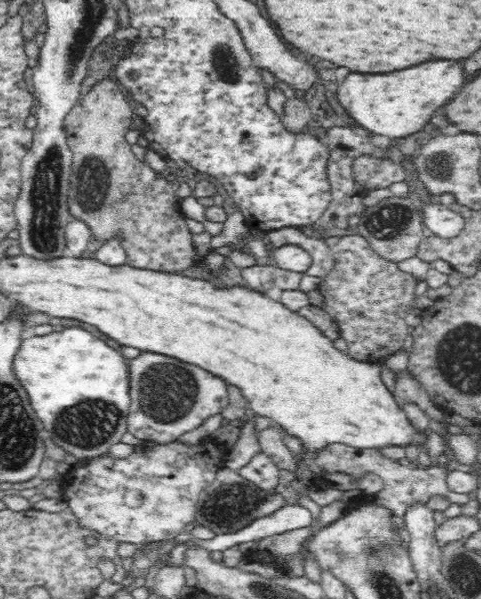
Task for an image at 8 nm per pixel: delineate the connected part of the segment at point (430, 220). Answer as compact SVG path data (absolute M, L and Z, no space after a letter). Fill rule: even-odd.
M425 202L421 211L424 224L439 237L455 237L463 229L463 218L458 211L451 212L445 205Z

